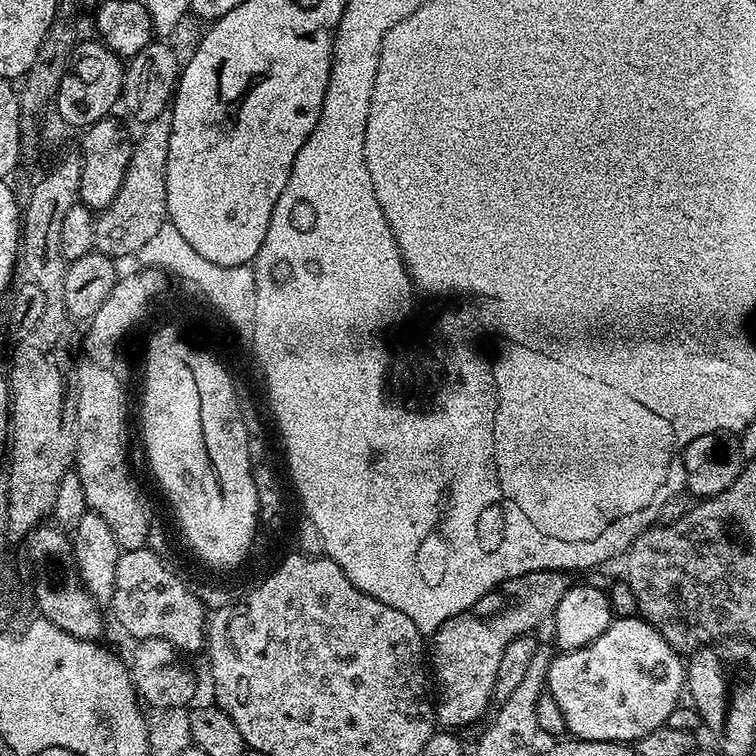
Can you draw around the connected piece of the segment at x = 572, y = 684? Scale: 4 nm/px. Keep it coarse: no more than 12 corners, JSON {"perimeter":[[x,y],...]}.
{"perimeter":[[639,615],[553,655],[578,740],[665,727],[686,664]]}

